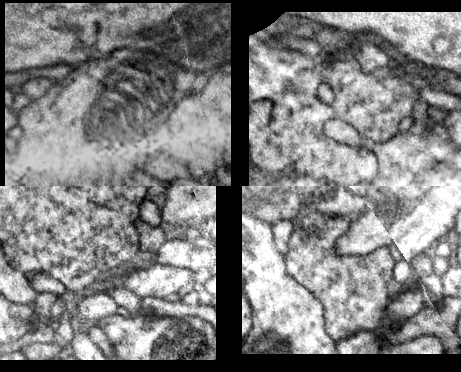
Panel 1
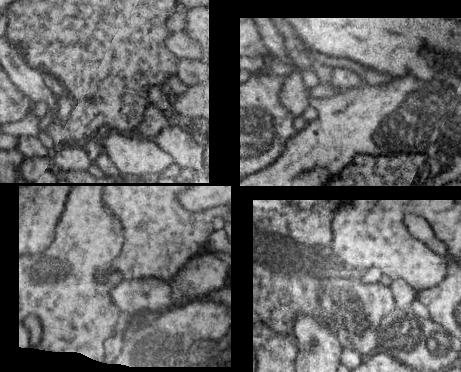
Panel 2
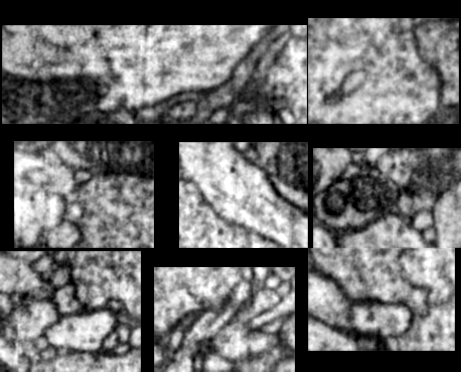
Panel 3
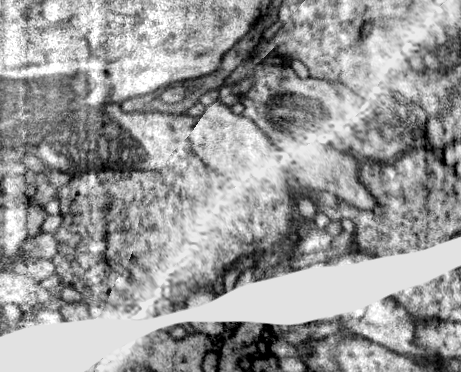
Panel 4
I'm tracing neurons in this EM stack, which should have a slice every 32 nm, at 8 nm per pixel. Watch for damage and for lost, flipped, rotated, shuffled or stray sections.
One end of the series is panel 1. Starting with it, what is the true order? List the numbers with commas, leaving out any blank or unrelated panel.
1, 2, 3, 4

